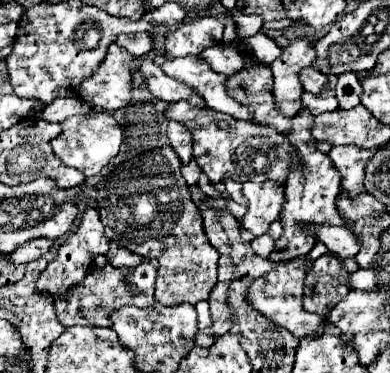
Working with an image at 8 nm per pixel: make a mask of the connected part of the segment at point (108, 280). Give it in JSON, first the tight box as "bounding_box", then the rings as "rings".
{"bounding_box":[54,255,156,327],"rings":[[[96,255],[94,265],[88,267],[84,283],[70,287],[64,295],[56,297],[54,301],[56,317],[64,327],[70,327],[70,325],[108,327],[110,323],[108,315],[116,307],[120,305],[148,307],[148,303],[154,303],[154,279],[156,279],[156,269],[150,263],[138,265],[134,269],[114,267],[112,263],[108,263],[108,259],[104,259],[104,255]]]}

